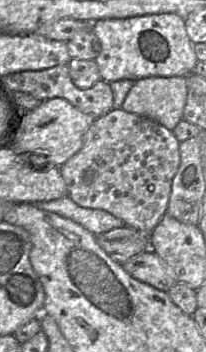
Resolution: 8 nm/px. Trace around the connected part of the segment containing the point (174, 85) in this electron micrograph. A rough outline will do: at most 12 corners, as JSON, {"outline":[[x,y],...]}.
{"outline":[[186,77],[137,80],[121,109],[173,131]]}

